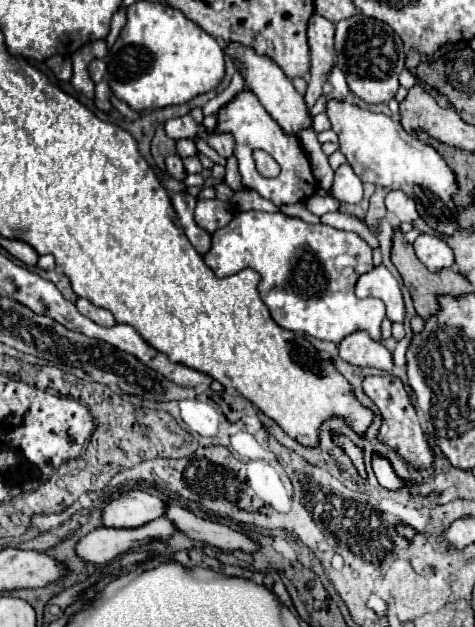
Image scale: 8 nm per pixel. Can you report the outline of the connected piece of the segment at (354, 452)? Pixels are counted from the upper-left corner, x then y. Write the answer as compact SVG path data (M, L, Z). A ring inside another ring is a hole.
M337 436L335 438L337 440L337 444L349 454L349 458L353 460L353 464L357 466L357 470L359 470L359 474L361 476L365 476L365 466L363 466L363 452L349 440L349 438L345 438L345 436Z

